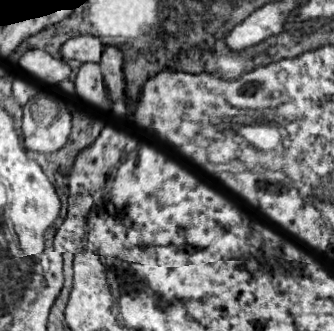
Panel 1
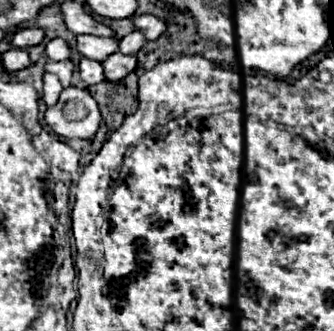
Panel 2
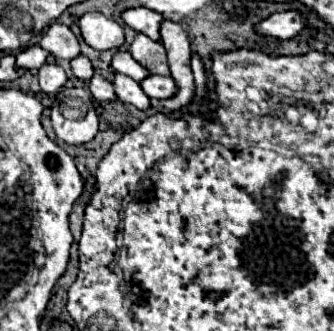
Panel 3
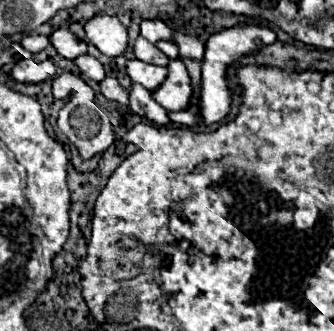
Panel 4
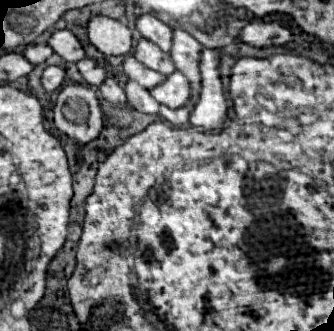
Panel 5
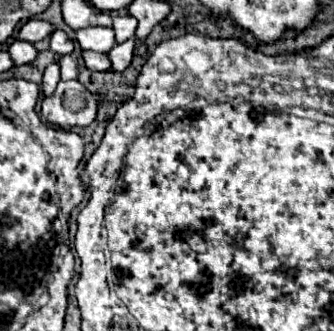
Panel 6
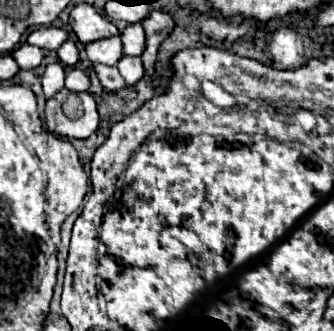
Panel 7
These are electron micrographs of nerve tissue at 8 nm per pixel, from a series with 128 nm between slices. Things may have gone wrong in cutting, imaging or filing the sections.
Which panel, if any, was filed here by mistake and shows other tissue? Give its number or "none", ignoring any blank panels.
none

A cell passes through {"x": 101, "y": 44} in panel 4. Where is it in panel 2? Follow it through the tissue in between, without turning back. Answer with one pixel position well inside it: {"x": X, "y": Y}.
{"x": 80, "y": 21}

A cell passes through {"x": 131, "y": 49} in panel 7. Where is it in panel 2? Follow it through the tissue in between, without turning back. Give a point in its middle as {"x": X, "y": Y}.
{"x": 134, "y": 41}

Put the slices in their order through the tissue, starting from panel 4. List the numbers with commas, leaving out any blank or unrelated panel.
4, 5, 3, 1, 7, 6, 2

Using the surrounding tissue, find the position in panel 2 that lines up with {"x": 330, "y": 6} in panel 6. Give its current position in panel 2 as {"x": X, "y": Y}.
{"x": 313, "y": 27}

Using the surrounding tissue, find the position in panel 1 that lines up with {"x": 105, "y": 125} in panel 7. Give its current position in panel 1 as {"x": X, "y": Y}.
{"x": 80, "y": 128}

